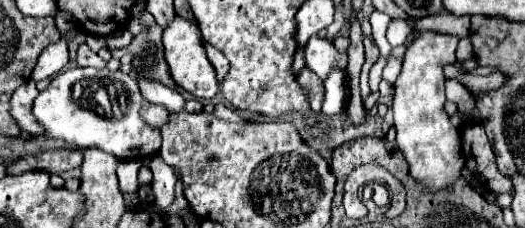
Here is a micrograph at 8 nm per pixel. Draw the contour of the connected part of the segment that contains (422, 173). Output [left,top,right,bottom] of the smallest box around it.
[393,33,465,189]

